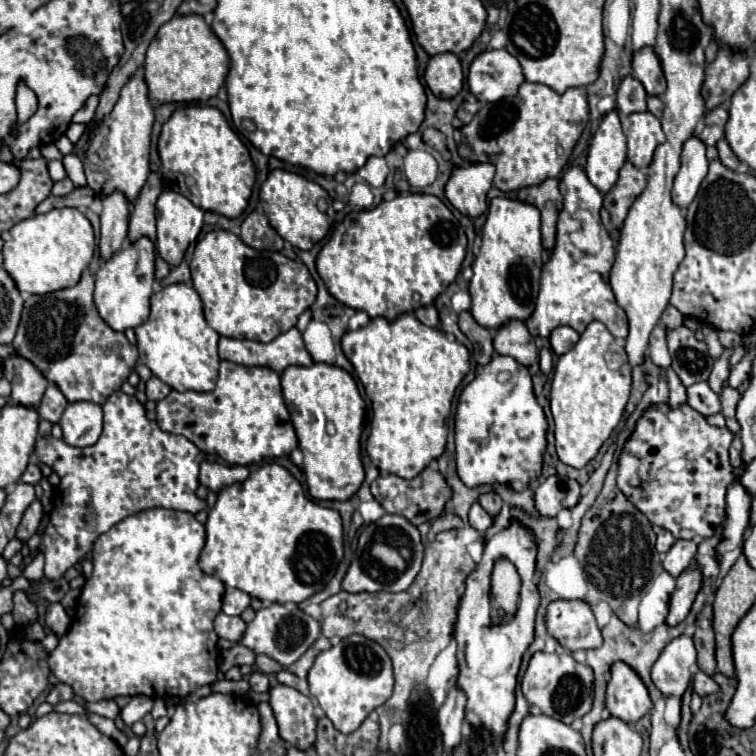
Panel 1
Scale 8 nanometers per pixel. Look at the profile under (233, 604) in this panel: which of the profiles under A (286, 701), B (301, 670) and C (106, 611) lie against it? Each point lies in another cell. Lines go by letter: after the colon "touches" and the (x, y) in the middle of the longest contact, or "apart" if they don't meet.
A: apart
B: apart
C: touches (222, 599)

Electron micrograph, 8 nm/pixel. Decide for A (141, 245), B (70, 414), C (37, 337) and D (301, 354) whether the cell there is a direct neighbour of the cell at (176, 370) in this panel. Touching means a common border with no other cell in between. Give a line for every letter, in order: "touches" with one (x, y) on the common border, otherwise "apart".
A: touches (148, 313)
B: apart
C: touches (138, 353)
D: touches (218, 349)

